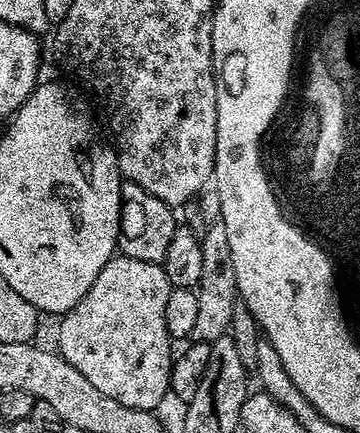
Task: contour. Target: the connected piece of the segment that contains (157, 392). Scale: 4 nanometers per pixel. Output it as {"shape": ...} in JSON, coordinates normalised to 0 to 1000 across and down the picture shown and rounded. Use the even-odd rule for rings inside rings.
{"shape":[[[339,591],[306,596],[292,610],[292,619],[281,619],[281,637],[269,637],[269,647],[258,647],[258,665],[247,665],[247,674],[236,674],[236,684],[225,684],[219,700],[189,725],[172,727],[161,737],[161,815],[172,818],[192,841],[203,841],[203,850],[214,850],[214,859],[225,859],[225,868],[236,868],[236,878],[247,878],[247,887],[258,887],[258,896],[269,896],[269,905],[281,905],[292,915],[314,915],[314,924],[325,924],[325,933],[347,933],[347,942],[439,949],[444,945],[439,938],[450,933],[453,917],[467,917],[475,896],[475,838],[481,834],[475,797],[481,797],[481,783],[475,769],[458,758],[458,702],[469,695],[475,667],[481,663],[469,637],[456,628],[444,607],[369,600]]]}

